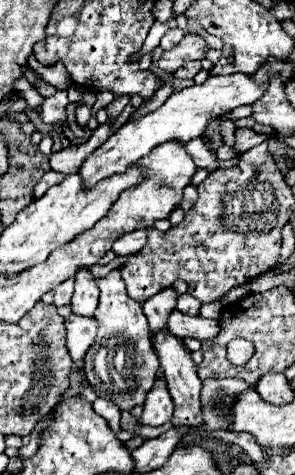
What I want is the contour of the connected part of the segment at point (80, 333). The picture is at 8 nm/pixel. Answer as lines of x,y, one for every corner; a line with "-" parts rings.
69,316
65,318
65,330
67,330
67,348
71,358
75,360
75,364
83,364
83,356
95,340
97,320
85,316

